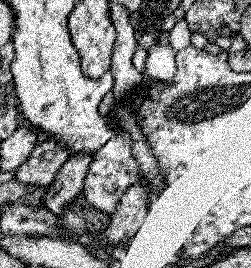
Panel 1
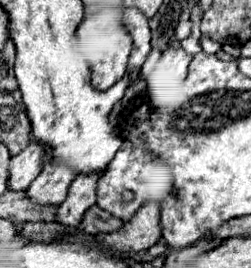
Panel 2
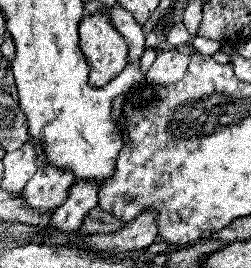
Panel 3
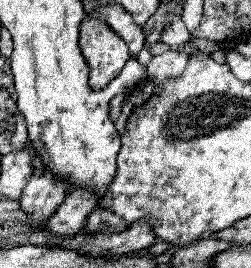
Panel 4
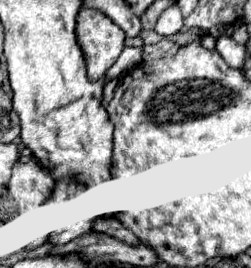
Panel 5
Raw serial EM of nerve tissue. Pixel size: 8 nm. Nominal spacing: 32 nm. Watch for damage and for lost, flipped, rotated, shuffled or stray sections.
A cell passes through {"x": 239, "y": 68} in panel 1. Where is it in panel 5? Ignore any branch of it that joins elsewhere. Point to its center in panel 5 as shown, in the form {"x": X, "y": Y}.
{"x": 235, "y": 56}

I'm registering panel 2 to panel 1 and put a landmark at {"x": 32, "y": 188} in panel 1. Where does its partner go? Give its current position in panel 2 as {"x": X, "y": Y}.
{"x": 48, "y": 202}

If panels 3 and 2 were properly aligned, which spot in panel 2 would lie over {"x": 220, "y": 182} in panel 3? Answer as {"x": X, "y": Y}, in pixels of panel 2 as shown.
{"x": 222, "y": 185}

